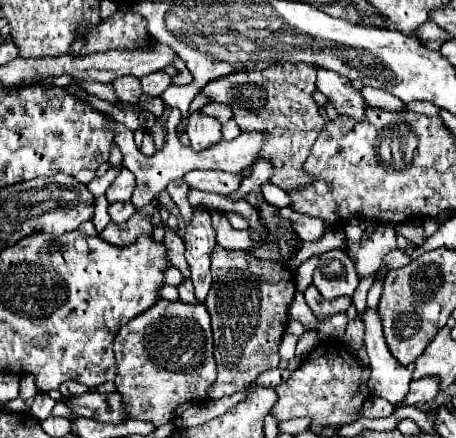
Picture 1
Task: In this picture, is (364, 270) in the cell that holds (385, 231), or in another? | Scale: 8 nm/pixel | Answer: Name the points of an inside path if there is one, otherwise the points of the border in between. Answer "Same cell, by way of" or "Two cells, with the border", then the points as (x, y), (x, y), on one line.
Same cell, by way of (384, 242)

